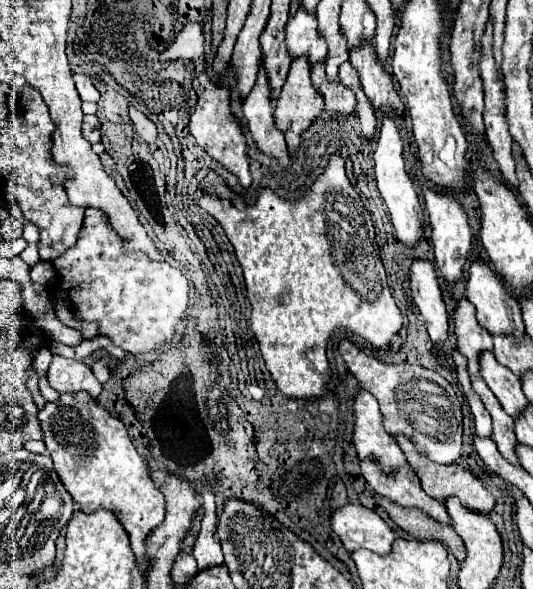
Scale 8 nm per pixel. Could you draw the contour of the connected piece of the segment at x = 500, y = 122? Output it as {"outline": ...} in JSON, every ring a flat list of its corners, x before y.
{"outline":[[489,18,487,24,485,24,485,32,483,32,483,38,481,38,481,60,479,60,479,74,481,74,481,80,483,80,483,92,485,92,485,112,483,112,483,120,485,120,485,134,487,134,487,140,491,142,493,146,493,156,499,164,499,170,503,174,503,180,511,186,517,188,517,176,515,176,515,160,511,156,511,146,513,146,513,138,509,134,509,124,507,124,507,118,505,118,505,108,507,108,507,102,505,102,505,86,501,82,501,76,499,76,499,70,495,66,495,58,493,58,493,20]]}

